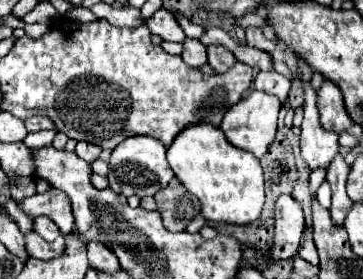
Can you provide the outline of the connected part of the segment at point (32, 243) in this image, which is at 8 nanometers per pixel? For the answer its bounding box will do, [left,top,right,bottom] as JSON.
[24,231,64,259]

